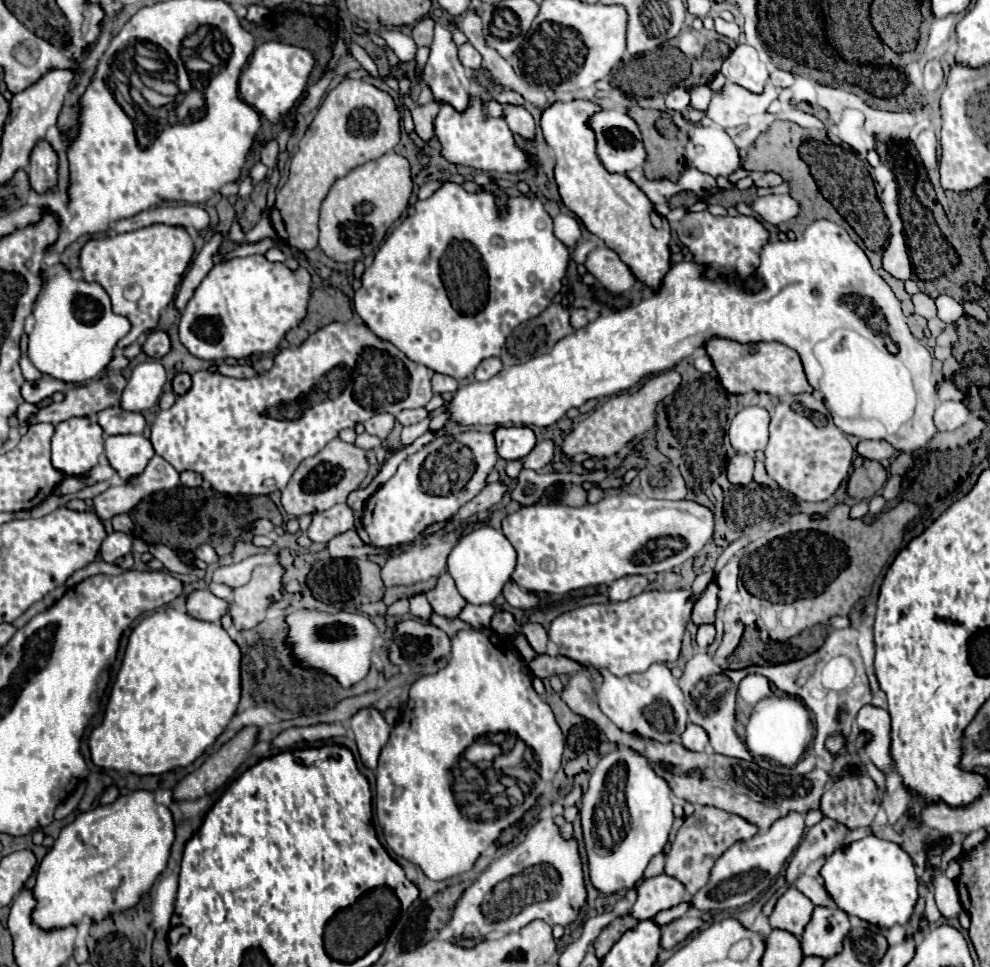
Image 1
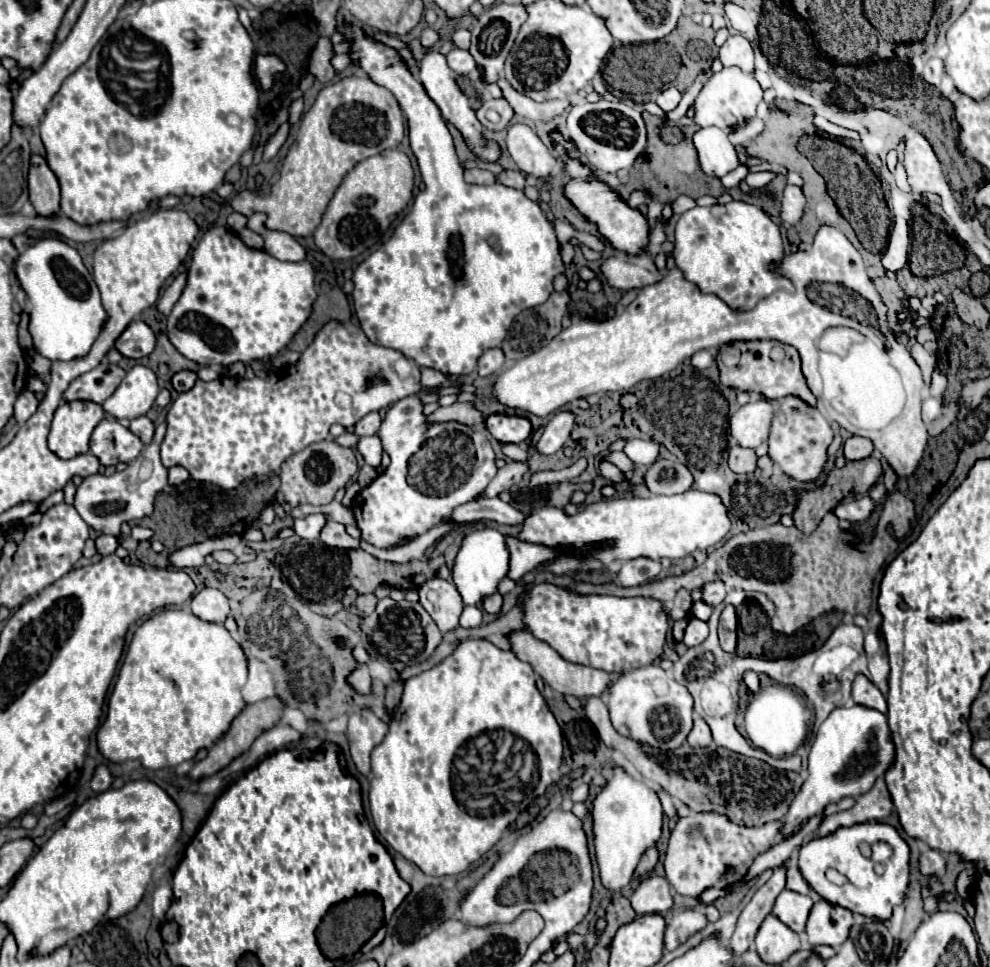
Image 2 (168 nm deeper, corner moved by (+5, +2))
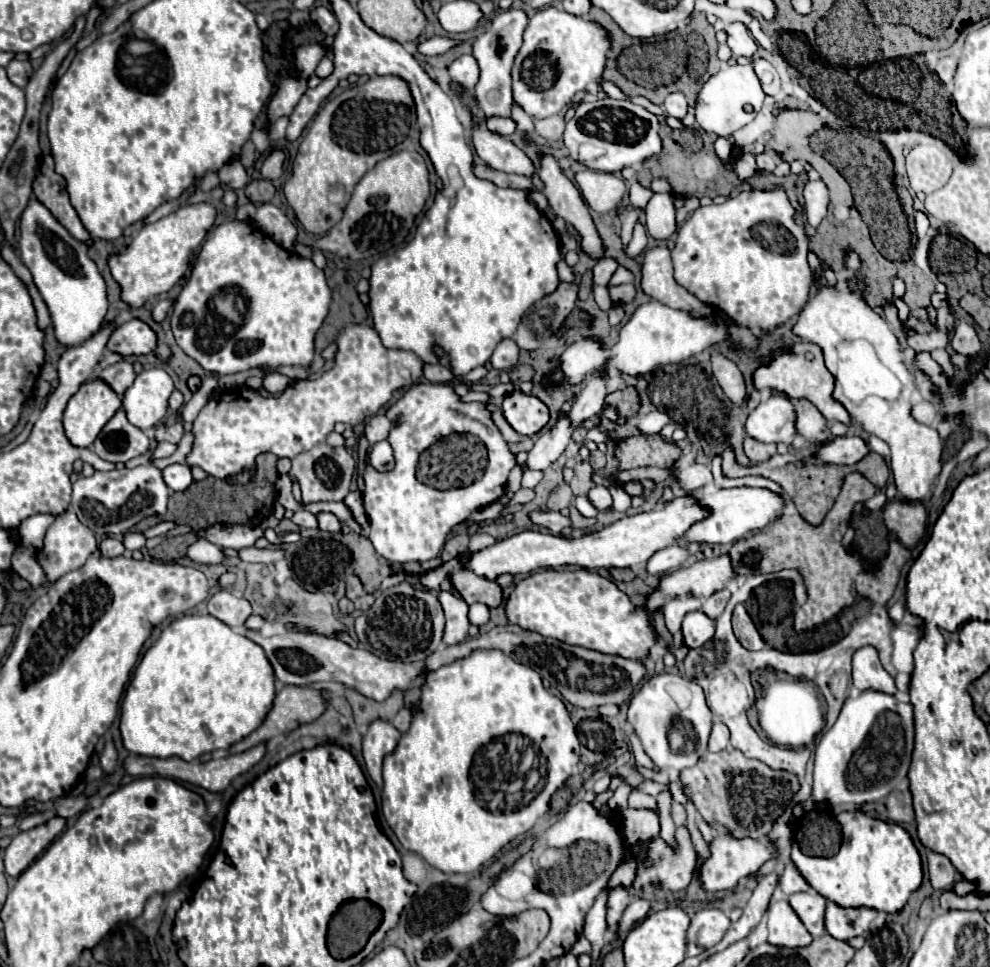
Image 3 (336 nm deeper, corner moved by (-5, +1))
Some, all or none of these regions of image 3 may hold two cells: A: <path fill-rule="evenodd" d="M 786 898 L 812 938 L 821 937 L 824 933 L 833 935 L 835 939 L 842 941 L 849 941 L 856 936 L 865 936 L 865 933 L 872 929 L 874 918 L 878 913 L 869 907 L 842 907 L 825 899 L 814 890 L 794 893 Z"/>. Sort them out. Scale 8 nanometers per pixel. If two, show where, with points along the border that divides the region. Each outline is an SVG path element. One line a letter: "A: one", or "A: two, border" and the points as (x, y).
A: two, border (827, 900), (824, 908), (824, 925), (827, 932)

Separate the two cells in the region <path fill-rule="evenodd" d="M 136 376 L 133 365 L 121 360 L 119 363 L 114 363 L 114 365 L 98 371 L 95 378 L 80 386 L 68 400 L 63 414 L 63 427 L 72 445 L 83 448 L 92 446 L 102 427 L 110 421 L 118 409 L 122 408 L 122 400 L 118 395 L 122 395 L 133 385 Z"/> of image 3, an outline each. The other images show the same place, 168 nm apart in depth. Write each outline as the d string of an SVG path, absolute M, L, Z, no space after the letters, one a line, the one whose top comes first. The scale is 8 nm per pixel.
M125 360L97 372L97 377L106 381L118 395L122 395L124 391L133 385L136 376L133 365Z
M92 378L92 380L86 381L82 384L78 391L72 395L63 414L63 427L68 437L68 440L72 442L72 445L76 447L91 447L92 443L102 427L110 421L110 418L116 414L118 409L122 408L122 400L118 397L118 394L114 392L114 389L103 381L102 379Z

